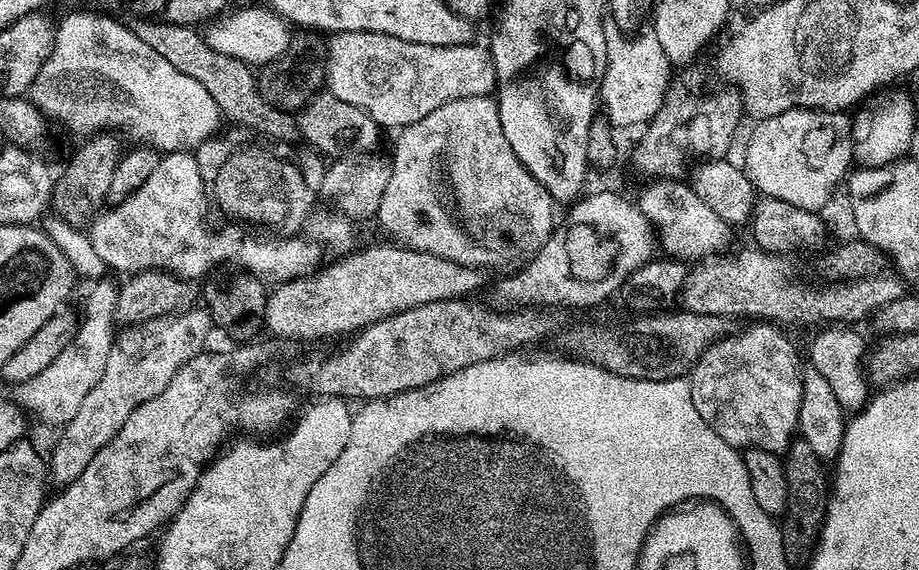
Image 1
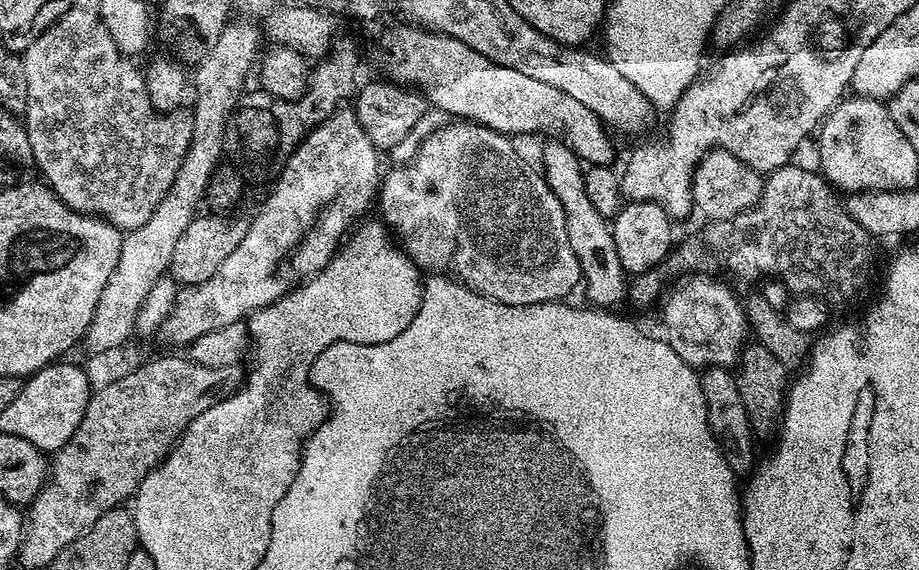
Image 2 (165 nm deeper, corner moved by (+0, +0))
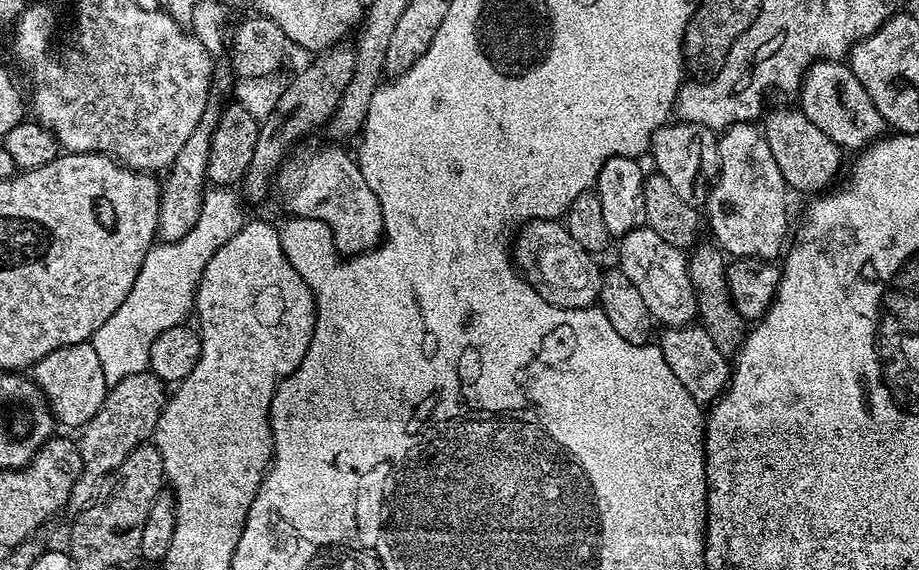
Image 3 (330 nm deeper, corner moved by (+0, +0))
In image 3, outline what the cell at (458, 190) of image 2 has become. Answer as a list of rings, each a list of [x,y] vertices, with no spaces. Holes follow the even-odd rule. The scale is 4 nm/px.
[[[530,220],[519,225],[510,251],[520,275],[534,286],[534,290],[538,290],[538,294],[542,294],[542,298],[546,298],[546,302],[559,308],[591,308],[599,301],[602,268],[596,265],[597,257],[578,246],[560,220]]]

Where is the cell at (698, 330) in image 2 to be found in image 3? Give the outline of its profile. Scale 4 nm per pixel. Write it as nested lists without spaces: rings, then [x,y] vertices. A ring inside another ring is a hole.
[[[641,226],[621,237],[619,271],[626,274],[631,285],[637,287],[649,315],[665,327],[680,327],[693,323],[697,317],[695,294],[689,278],[688,260],[685,253],[654,230]]]

